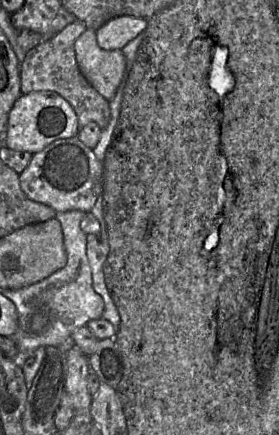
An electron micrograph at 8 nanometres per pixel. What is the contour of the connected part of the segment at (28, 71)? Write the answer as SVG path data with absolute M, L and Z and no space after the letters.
M76 20L51 39L41 42L28 51L20 64L20 88L23 95L37 91L54 91L73 107L79 130L90 122L95 122L104 129L111 117L109 101L104 99L83 76L74 50L75 41L86 30L86 25Z

